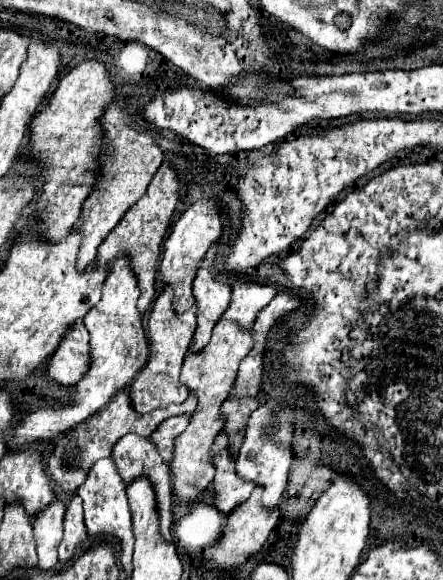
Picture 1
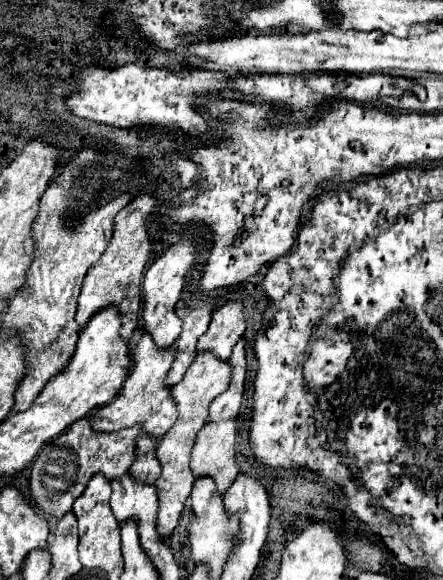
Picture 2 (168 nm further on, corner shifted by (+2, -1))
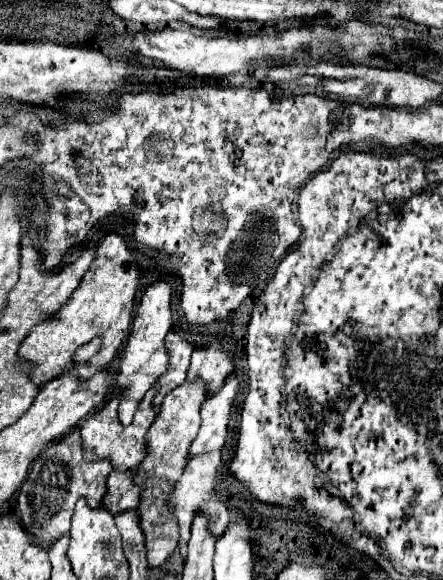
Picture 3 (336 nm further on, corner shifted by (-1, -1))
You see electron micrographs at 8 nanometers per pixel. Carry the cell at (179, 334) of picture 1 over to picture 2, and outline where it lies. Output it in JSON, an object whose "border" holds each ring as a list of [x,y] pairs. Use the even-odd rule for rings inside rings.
{"border":[[[143,336],[133,350],[133,368],[131,376],[125,378],[125,384],[121,386],[121,392],[115,396],[113,402],[107,406],[97,408],[87,416],[91,420],[91,428],[97,432],[115,432],[123,428],[141,426],[141,432],[151,438],[161,438],[177,420],[177,406],[169,394],[169,388],[165,386],[165,376],[175,360],[175,348],[159,350],[151,336]]]}

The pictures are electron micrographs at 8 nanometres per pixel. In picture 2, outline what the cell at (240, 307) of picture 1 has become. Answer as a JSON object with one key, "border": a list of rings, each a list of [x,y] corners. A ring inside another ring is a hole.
{"border":[[[229,302],[213,312],[207,332],[197,342],[197,352],[213,352],[213,356],[217,356],[219,360],[227,360],[243,332],[245,332],[243,304]]]}

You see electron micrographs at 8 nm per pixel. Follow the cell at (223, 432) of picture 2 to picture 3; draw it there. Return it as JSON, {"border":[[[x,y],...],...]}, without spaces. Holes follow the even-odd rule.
{"border":[[[212,450],[212,452],[206,452],[206,454],[192,456],[188,460],[188,466],[186,466],[182,478],[176,484],[176,490],[174,490],[172,498],[170,498],[170,506],[174,508],[174,514],[176,514],[176,520],[178,520],[178,526],[180,526],[180,552],[182,552],[182,556],[184,556],[186,544],[190,540],[190,524],[192,524],[192,518],[194,518],[196,510],[202,510],[202,512],[208,514],[208,520],[210,520],[208,524],[210,524],[210,528],[216,536],[220,536],[230,522],[230,508],[216,494],[216,478],[218,478],[220,462],[222,462],[222,450]]]}

